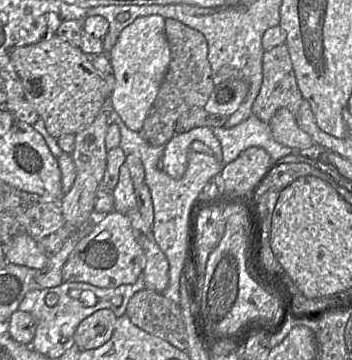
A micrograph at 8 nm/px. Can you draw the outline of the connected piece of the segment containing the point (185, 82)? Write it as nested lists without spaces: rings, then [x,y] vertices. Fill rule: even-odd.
[[[173,18],[165,20],[165,34],[170,47],[170,63],[157,97],[139,131],[151,146],[166,145],[175,135],[175,124],[180,116],[190,109],[204,107],[215,87],[205,36]]]

